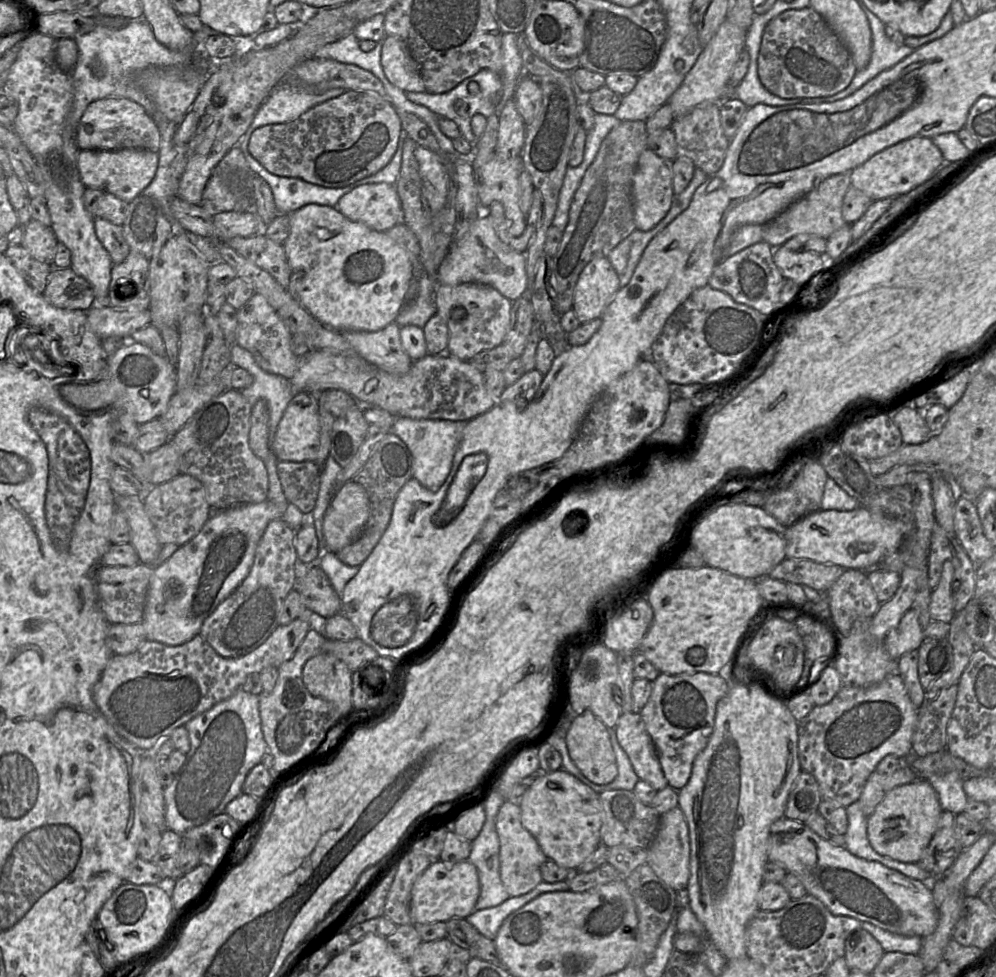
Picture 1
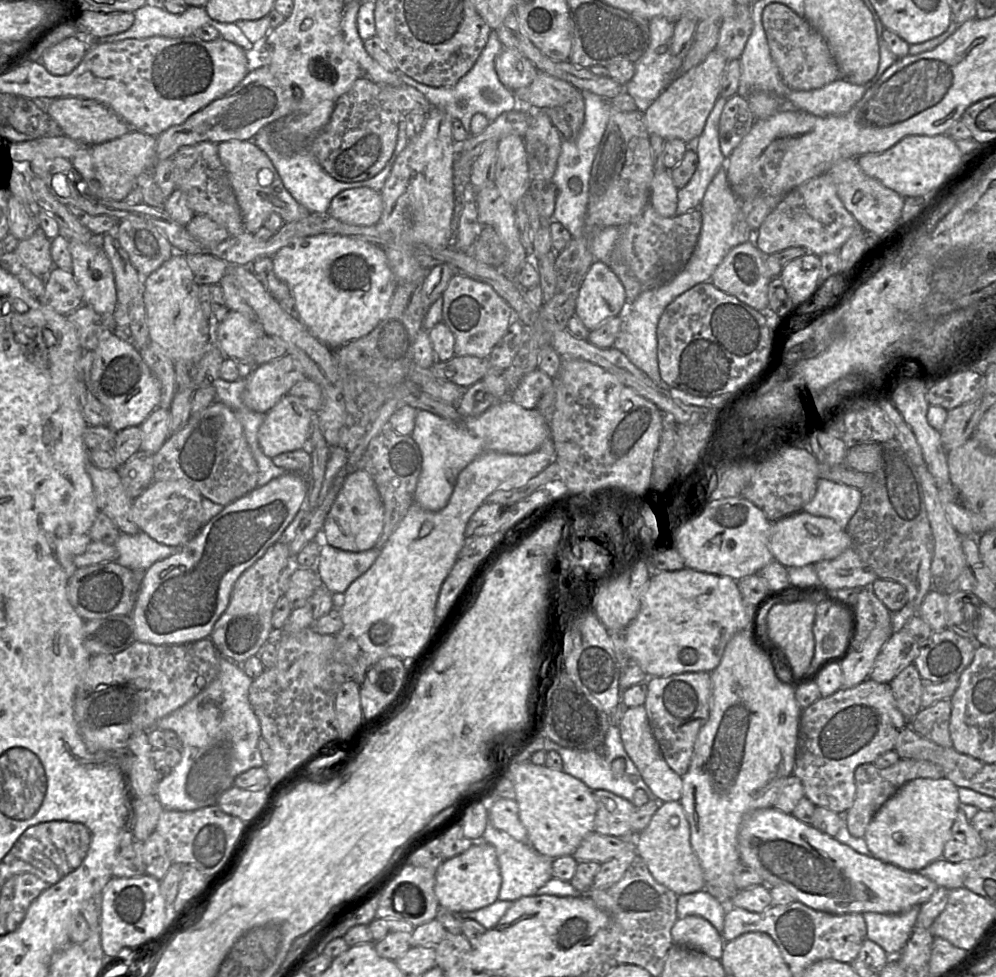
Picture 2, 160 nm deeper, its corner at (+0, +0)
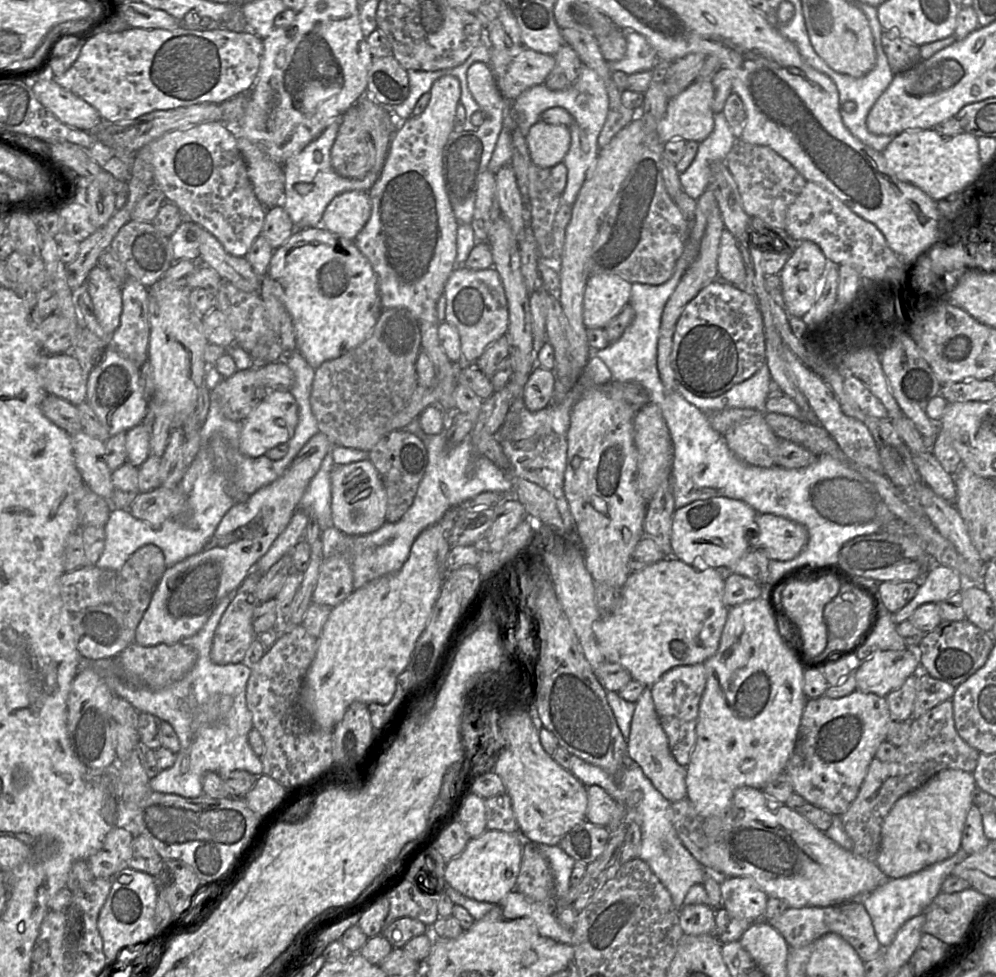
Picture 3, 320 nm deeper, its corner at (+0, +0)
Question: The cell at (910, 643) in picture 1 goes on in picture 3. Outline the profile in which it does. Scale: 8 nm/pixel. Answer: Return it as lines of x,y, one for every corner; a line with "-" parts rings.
908,648
879,651
857,663
856,690
886,697
900,688
909,676
919,673
920,669
920,660

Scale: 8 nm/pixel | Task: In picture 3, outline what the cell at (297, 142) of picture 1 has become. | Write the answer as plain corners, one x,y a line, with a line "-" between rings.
365,94
346,110
339,120
337,136
331,148
333,169
344,178
361,178
370,170
382,170
394,134
390,108

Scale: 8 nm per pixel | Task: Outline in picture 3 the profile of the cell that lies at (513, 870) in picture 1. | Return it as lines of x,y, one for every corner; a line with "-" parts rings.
507,793
485,799
487,829
519,833
511,798

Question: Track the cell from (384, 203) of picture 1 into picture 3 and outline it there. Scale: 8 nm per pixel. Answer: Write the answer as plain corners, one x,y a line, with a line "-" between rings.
347,191
334,197
326,207
321,226
329,232
353,241
371,214
368,192

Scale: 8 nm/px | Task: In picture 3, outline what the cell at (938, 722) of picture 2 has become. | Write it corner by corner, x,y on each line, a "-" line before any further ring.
946,700
940,703
920,717
912,719
910,722
909,738
903,745
897,747
895,758
886,762
875,757
872,759
857,797
841,816
845,832
853,841
852,852
868,860
876,860
881,844
883,821
899,798
917,789
942,770
958,769
972,773
977,766
980,752
969,746
958,734
955,727
952,700

